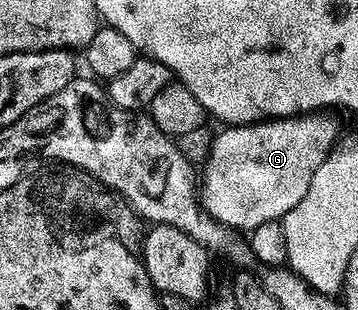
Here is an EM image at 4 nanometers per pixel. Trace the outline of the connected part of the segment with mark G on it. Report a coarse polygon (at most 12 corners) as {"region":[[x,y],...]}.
{"region":[[305,113],[217,130],[202,206],[244,233],[306,197],[340,127]]}

